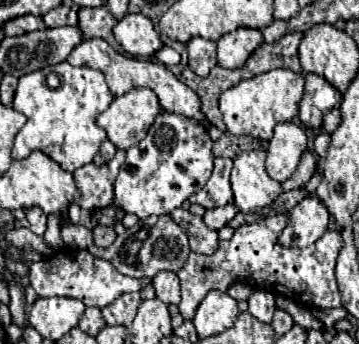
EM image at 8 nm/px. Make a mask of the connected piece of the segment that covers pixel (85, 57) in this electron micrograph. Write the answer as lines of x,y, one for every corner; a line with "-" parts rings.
84,39
80,45
76,45
72,49
72,53
68,55
66,61
72,63
72,65
84,65
84,67
92,67
92,69
102,71
110,91
116,97
132,91
134,87
148,87
156,93
164,111
180,113
180,115
192,119
192,121
204,125
206,129
210,129
210,123
200,109
200,97
190,87
186,87
172,71
168,71
162,63
152,63
152,61
146,61
146,59
134,59
134,57
126,57
122,53
116,53
104,39

